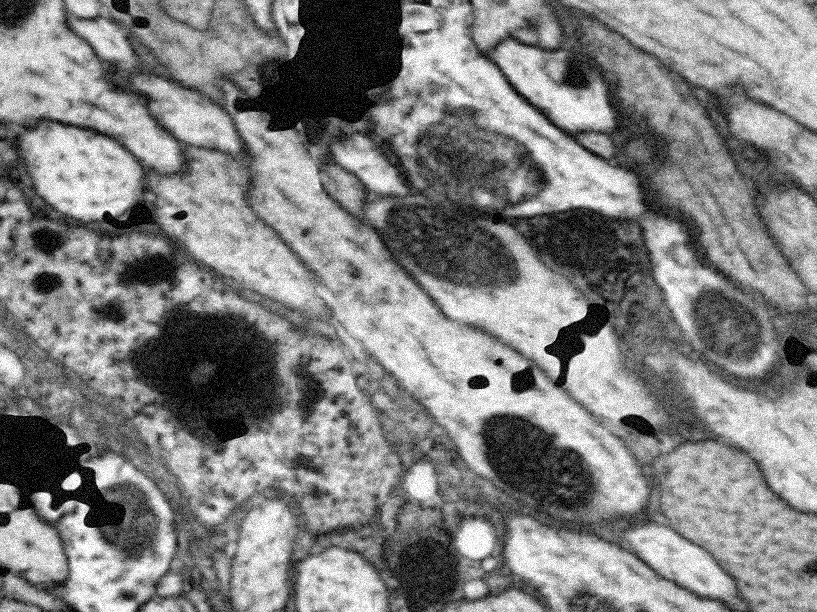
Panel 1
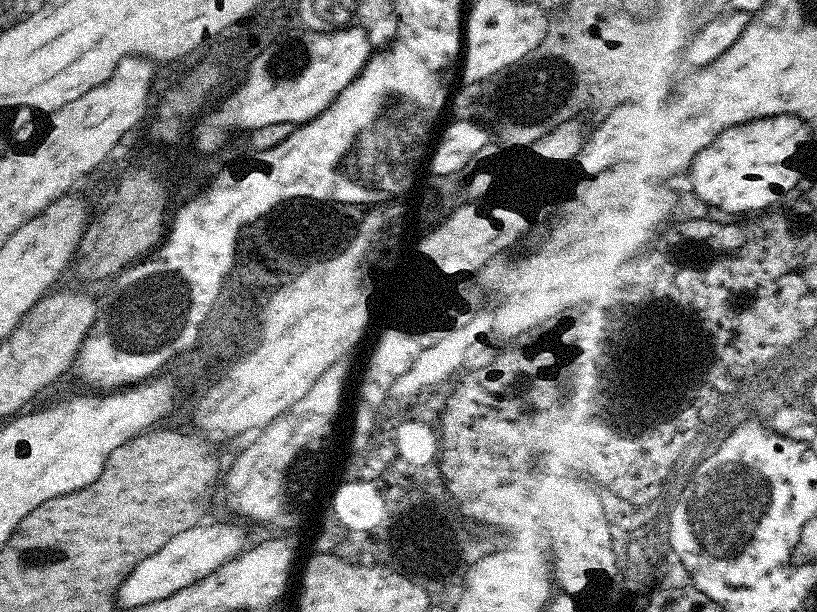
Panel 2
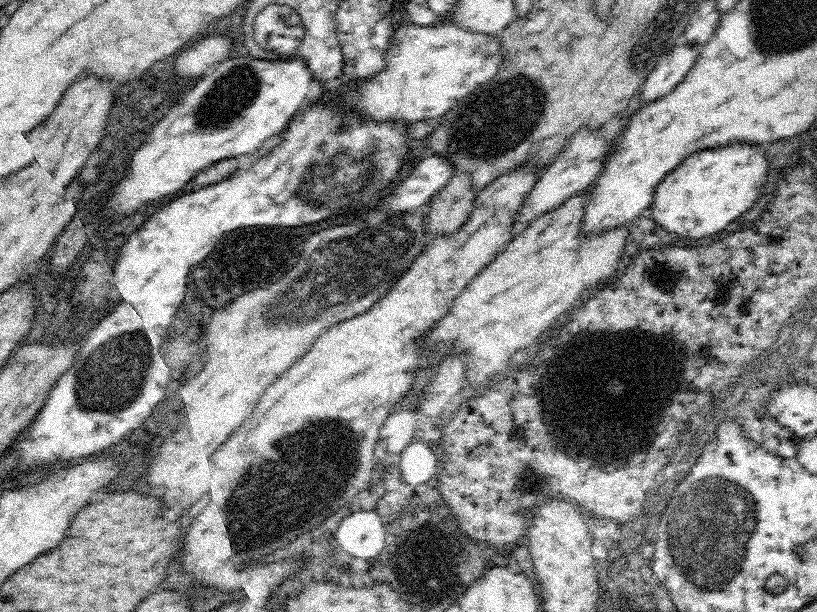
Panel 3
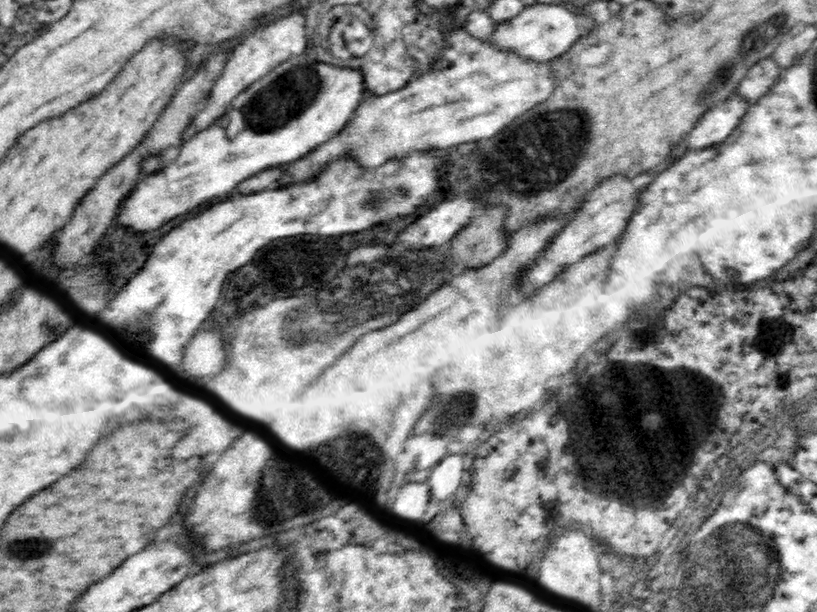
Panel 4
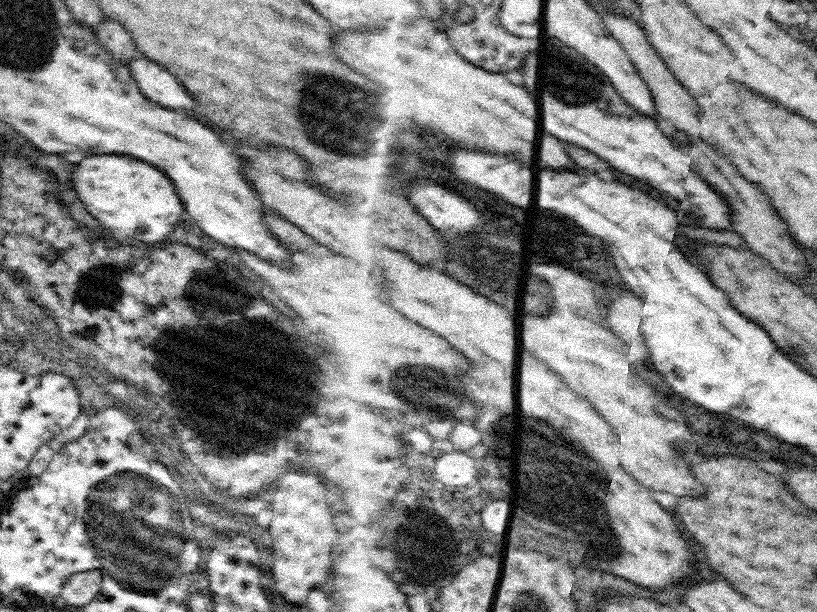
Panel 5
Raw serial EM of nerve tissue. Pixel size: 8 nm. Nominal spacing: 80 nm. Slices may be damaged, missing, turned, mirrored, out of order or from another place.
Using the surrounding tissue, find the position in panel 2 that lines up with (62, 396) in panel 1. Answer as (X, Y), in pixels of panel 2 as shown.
(792, 383)

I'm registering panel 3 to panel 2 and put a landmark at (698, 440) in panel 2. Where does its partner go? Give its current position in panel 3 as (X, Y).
(675, 461)

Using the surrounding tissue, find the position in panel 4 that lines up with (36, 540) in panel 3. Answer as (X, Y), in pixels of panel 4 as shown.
(62, 462)

